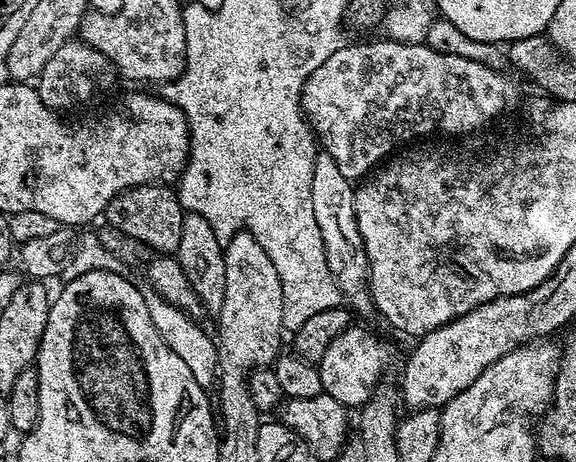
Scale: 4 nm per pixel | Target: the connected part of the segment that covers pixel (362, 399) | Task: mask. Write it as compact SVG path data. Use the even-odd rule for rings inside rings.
M359 326L342 330L342 334L338 334L338 338L330 342L330 346L326 346L326 354L322 354L318 365L324 395L338 398L338 402L342 402L349 410L359 410L385 379L384 367L387 364L388 348L374 333Z

